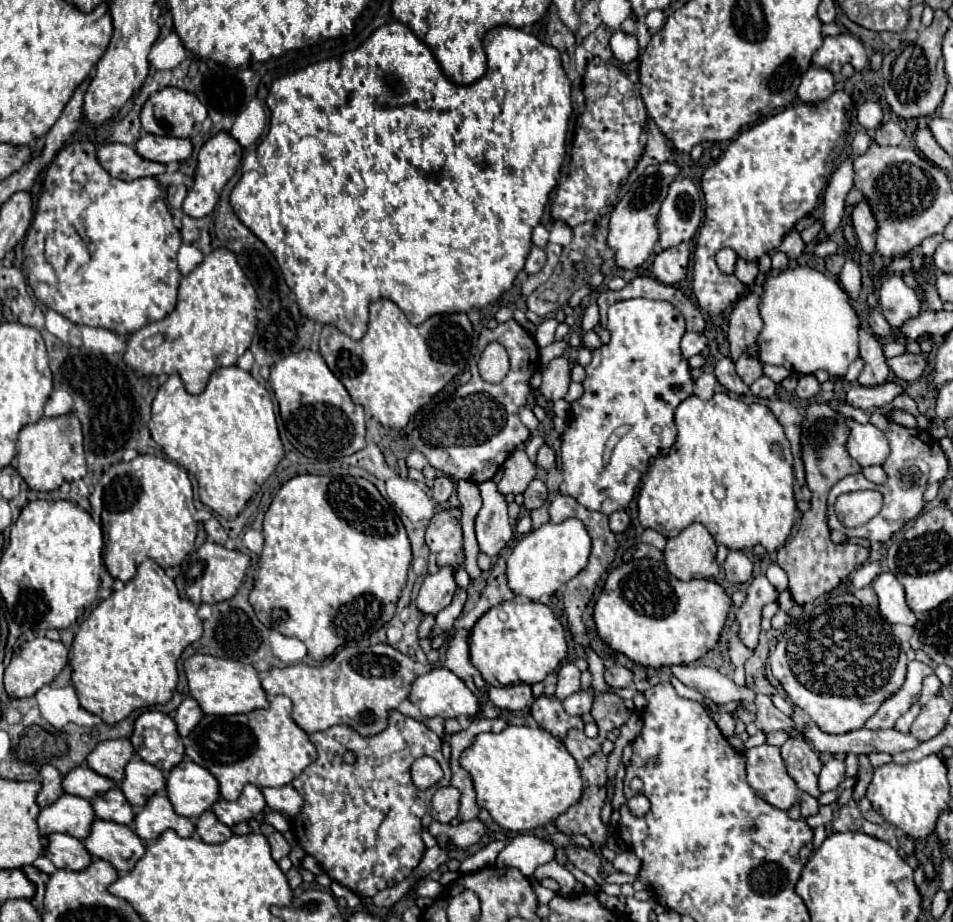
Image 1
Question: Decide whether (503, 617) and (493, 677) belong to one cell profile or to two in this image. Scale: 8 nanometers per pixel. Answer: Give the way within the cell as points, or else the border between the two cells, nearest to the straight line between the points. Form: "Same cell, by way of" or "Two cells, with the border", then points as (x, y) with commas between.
Same cell, by way of (498, 610), (493, 615), (493, 636)

